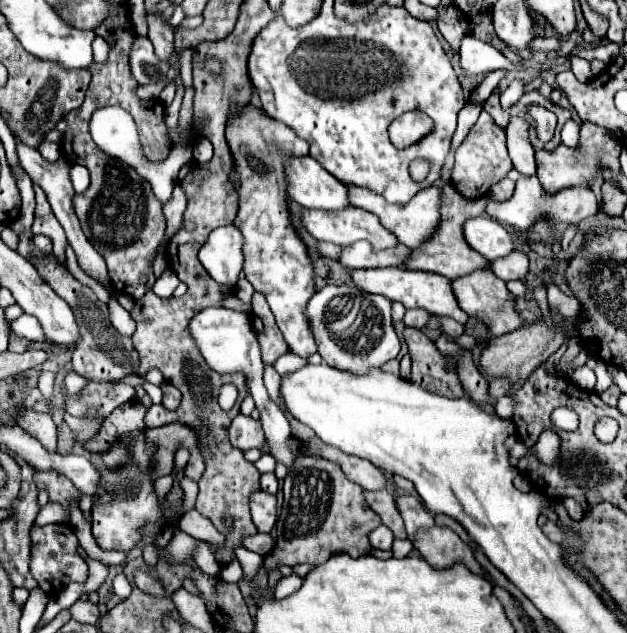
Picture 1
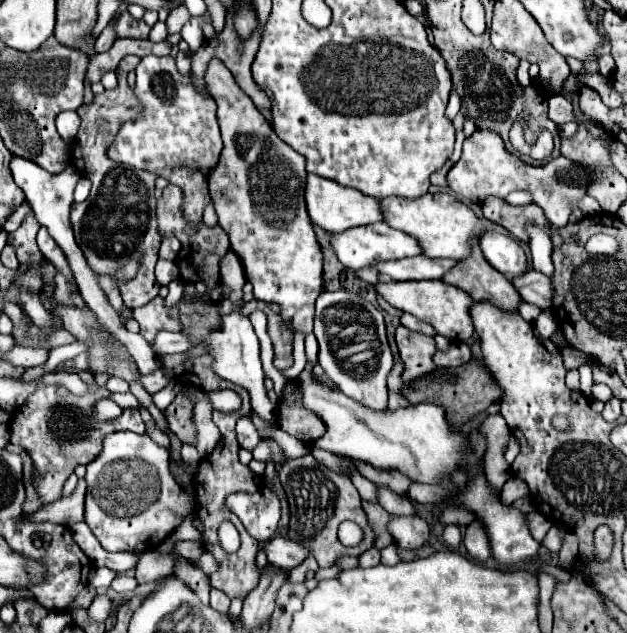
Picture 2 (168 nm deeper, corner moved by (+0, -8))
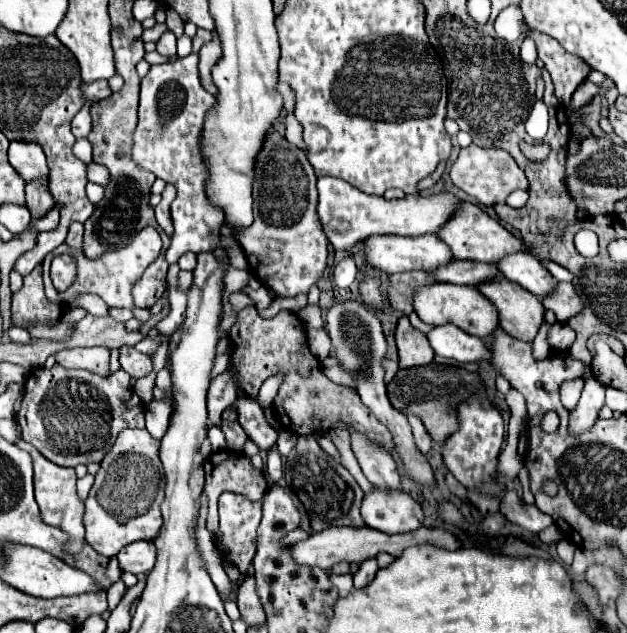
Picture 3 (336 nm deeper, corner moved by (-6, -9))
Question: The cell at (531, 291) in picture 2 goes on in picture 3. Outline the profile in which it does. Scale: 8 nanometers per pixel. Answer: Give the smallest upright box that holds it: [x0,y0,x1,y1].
[541,283,581,321]

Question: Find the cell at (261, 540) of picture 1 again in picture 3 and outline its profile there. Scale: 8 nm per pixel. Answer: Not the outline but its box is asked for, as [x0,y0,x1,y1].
[291,527,459,569]

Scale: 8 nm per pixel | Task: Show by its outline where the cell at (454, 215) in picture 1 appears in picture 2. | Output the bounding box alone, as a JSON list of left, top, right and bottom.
[443,242,523,314]

